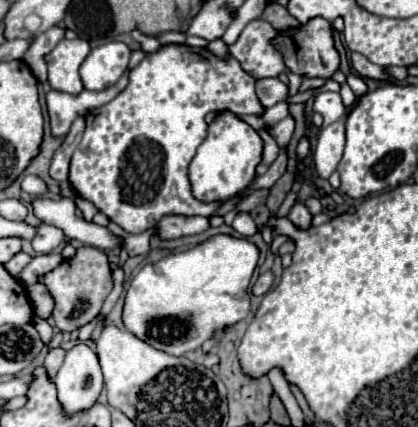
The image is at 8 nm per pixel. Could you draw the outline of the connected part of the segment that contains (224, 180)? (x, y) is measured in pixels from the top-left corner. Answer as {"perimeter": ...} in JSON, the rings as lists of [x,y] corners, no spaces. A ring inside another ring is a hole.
{"perimeter":[[[224,111],[214,123],[210,123],[206,141],[198,147],[196,157],[190,163],[192,193],[200,201],[228,201],[244,191],[256,175],[256,165],[262,159],[262,139],[258,133],[240,121],[236,115]]]}

